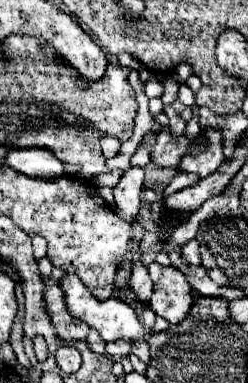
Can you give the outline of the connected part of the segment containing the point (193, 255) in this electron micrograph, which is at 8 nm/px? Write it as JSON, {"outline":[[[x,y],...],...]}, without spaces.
{"outline":[[[189,240],[185,246],[183,246],[183,258],[189,262],[189,264],[201,264],[201,258],[199,258],[199,246],[197,246],[197,240]]]}

